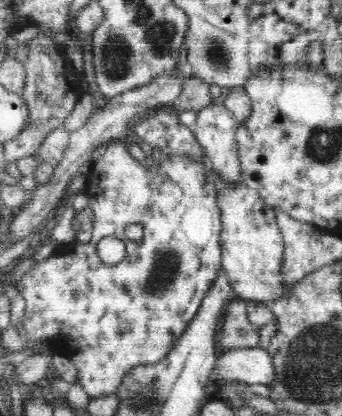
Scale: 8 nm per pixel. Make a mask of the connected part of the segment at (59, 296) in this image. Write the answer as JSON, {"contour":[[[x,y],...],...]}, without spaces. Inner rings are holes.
{"contour":[[[125,139],[111,141],[105,149],[105,153],[95,161],[89,173],[86,175],[86,186],[84,192],[89,196],[89,205],[92,209],[94,222],[92,223],[92,237],[88,243],[75,240],[69,253],[62,255],[53,254],[47,259],[37,262],[30,270],[26,271],[22,278],[16,283],[16,288],[25,299],[25,315],[23,315],[23,324],[26,336],[33,342],[49,342],[49,347],[54,353],[64,354],[69,358],[77,369],[77,381],[75,384],[83,387],[90,399],[109,395],[117,391],[117,387],[121,385],[121,381],[125,379],[125,375],[137,365],[155,365],[161,363],[161,359],[165,359],[165,355],[177,345],[181,335],[185,335],[189,323],[195,319],[197,311],[204,295],[208,293],[208,289],[212,286],[213,280],[216,280],[219,269],[222,267],[222,249],[220,244],[220,233],[222,229],[221,208],[217,204],[217,192],[211,180],[207,180],[207,168],[195,160],[187,156],[164,156],[163,161],[157,165],[152,164],[150,167],[135,162],[133,156],[128,152]],[[131,223],[139,223],[143,225],[143,237],[140,241],[133,241],[125,236],[125,227]],[[113,236],[121,239],[125,243],[126,254],[121,263],[117,265],[107,265],[97,260],[96,245],[100,239]]]}

